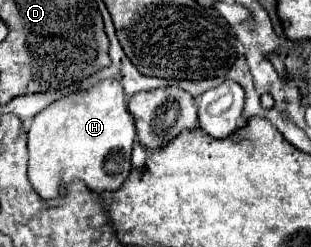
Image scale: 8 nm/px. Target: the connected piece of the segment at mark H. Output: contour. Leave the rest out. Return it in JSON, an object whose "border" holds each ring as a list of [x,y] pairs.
{"border":[[[103,80],[97,86],[61,98],[39,112],[29,128],[29,180],[41,198],[57,198],[73,180],[83,180],[93,192],[115,192],[131,172],[135,120],[125,106],[123,86]]]}

